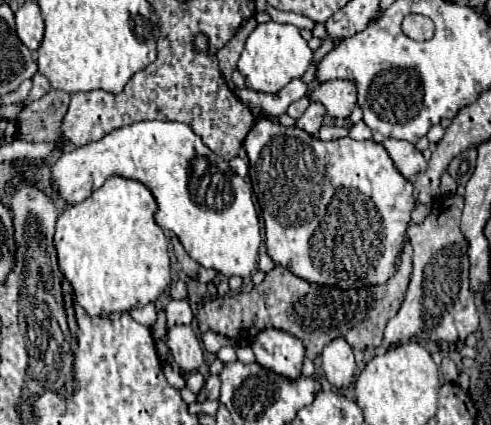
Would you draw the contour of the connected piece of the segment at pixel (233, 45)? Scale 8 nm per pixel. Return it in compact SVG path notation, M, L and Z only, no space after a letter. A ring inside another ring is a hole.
M248 19L246 23L242 23L242 27L238 29L238 33L226 43L226 47L222 47L222 49L218 51L220 71L222 71L222 75L224 75L224 79L226 79L226 83L228 83L230 89L236 89L236 85L234 85L234 81L232 81L232 73L234 73L236 63L238 63L238 57L240 57L240 53L242 53L242 49L244 49L244 41L246 41L246 37L254 31L256 25L258 25L256 19Z

